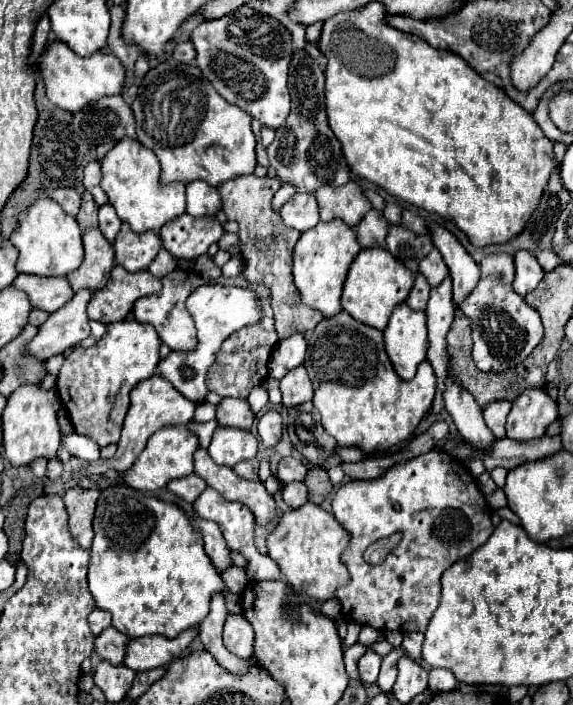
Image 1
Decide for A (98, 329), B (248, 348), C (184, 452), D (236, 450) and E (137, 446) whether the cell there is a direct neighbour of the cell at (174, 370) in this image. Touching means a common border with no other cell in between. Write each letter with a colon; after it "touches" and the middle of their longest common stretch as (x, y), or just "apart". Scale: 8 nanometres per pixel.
A: apart
B: touches (235, 330)
C: apart
D: apart
E: touches (176, 389)

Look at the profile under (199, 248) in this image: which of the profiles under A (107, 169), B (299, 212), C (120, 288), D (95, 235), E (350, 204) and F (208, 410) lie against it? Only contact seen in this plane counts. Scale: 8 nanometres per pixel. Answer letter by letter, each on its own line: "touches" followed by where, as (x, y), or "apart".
A: touches (170, 220)
B: apart
C: apart
D: apart
E: apart
F: apart

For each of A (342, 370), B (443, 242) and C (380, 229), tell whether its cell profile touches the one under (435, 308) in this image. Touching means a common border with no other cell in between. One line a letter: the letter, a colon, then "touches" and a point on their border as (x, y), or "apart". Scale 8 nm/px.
A: touches (437, 384)
B: touches (451, 293)
C: apart

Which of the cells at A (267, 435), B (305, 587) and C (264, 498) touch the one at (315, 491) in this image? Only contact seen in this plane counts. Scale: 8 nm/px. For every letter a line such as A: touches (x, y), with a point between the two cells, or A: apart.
A: apart
B: touches (313, 502)
C: apart

